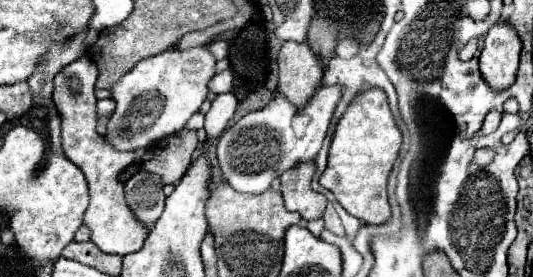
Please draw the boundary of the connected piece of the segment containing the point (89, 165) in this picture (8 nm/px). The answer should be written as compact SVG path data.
M78 58L76 62L68 64L58 76L54 78L54 104L62 116L62 148L70 162L74 162L86 176L90 186L90 204L84 212L84 224L92 230L92 242L106 254L118 254L126 256L132 252L138 252L144 244L144 238L148 234L148 228L144 224L138 224L138 218L130 212L126 200L124 200L124 186L118 182L118 172L122 172L128 164L134 160L134 152L116 152L112 146L104 142L102 136L96 132L96 96L94 96L94 82L98 78L98 68L90 58Z

